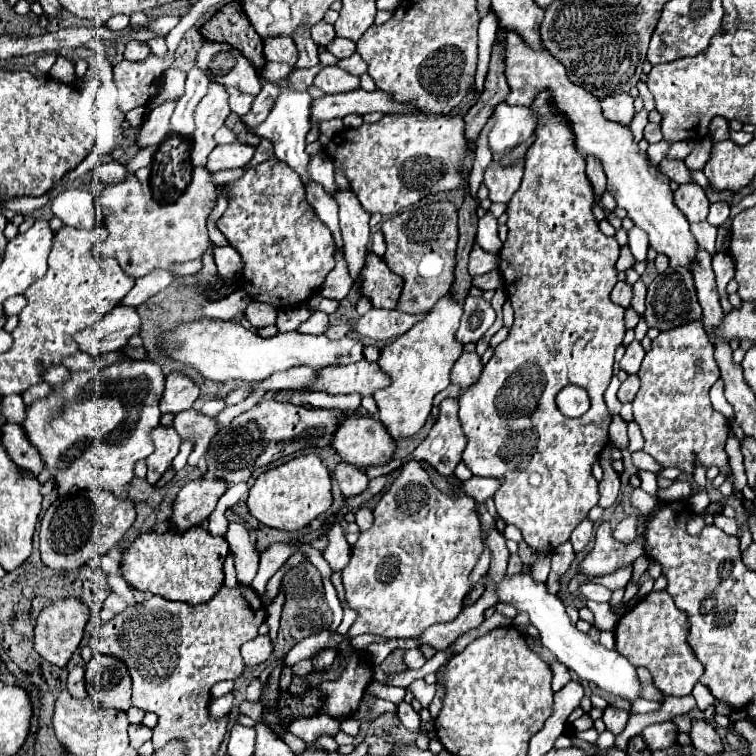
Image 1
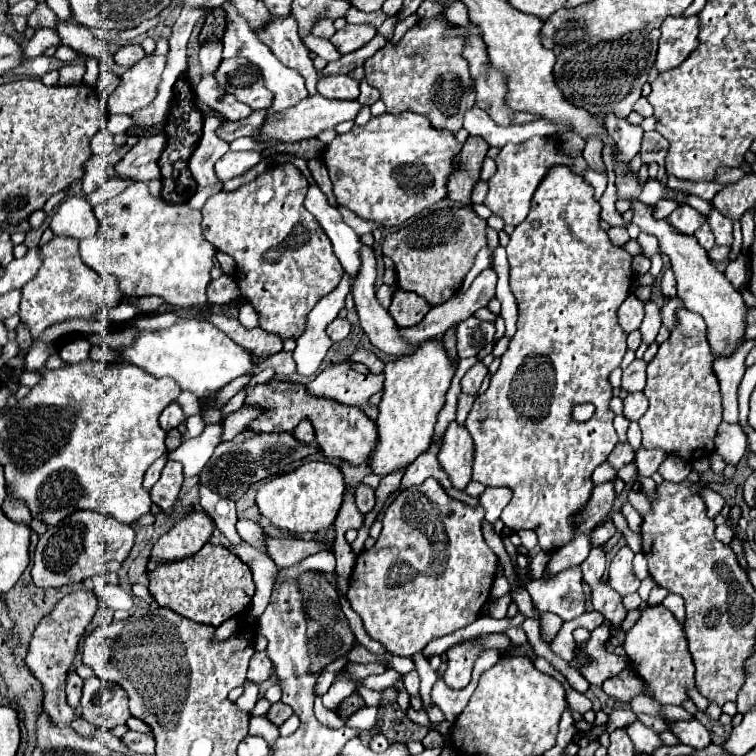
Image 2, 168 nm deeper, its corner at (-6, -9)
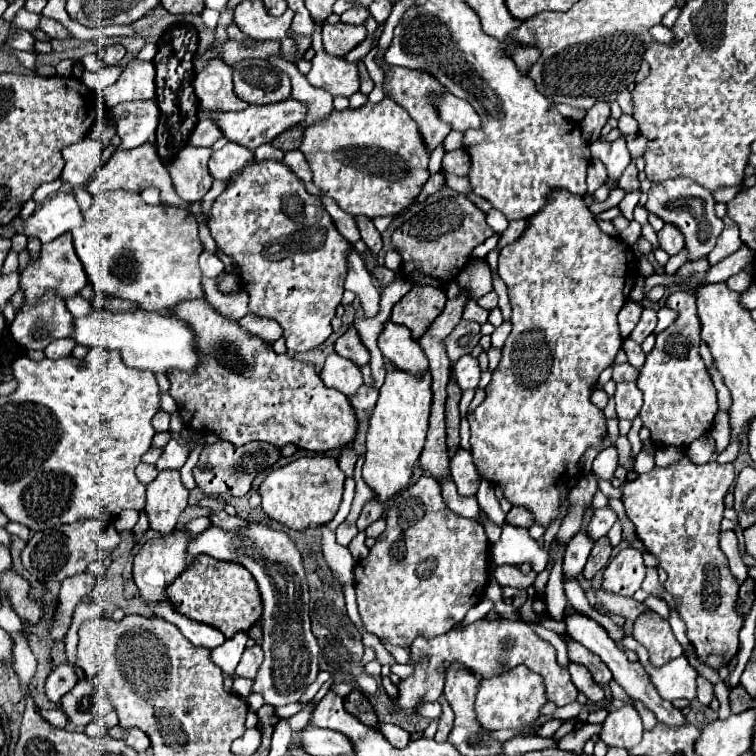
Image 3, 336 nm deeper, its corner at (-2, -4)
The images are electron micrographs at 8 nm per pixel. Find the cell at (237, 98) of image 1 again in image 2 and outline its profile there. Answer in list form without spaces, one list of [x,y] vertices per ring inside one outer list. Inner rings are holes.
[[[205,72],[201,82],[195,86],[197,98],[217,114],[227,120],[241,120],[249,116],[253,110],[247,104],[241,104],[233,94],[223,90],[215,78],[215,72]]]

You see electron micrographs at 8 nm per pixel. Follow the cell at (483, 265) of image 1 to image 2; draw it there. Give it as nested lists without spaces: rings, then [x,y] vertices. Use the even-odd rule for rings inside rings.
[[[491,268],[483,270],[473,280],[467,292],[457,292],[447,302],[433,306],[421,324],[411,326],[409,330],[401,330],[401,334],[405,334],[409,342],[413,342],[415,346],[429,338],[441,338],[449,328],[473,316],[475,310],[487,306],[489,300],[495,298],[495,284],[497,284],[495,270]]]

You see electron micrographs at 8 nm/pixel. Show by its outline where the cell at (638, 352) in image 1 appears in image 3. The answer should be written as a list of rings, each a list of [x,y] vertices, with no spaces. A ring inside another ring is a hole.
[[[621,363],[613,365],[613,381],[623,383],[623,381],[637,381],[639,369],[635,369],[631,363]]]

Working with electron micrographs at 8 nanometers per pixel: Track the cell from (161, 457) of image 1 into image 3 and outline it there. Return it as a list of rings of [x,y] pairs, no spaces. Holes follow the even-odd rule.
[[[159,471],[157,479],[147,485],[145,511],[149,515],[149,527],[163,535],[171,533],[181,511],[187,507],[187,495],[189,491],[183,487],[179,471]]]

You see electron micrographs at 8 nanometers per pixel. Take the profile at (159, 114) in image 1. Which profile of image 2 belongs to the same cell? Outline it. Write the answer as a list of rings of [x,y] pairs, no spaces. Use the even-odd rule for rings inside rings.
[[[163,134],[143,136],[143,138],[115,164],[115,174],[117,174],[119,178],[127,178],[127,180],[133,180],[133,182],[159,180],[159,178],[161,178],[161,172],[159,172],[157,160],[159,160],[163,148],[165,148],[165,136],[163,136]]]

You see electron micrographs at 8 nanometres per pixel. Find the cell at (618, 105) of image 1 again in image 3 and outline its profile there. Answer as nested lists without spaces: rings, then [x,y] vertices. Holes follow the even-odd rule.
[[[621,135],[617,141],[613,143],[597,143],[595,147],[591,147],[591,155],[601,159],[607,167],[607,183],[611,183],[615,187],[617,179],[621,177],[621,173],[625,171],[625,167],[629,165],[631,157],[629,157],[629,149],[627,149],[627,141],[625,135]]]

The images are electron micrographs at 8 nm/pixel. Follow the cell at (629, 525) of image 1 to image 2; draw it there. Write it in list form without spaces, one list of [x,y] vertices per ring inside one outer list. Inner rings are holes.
[[[621,548],[609,566],[609,582],[615,582],[615,590],[625,596],[637,590],[637,578],[633,574],[633,550]]]

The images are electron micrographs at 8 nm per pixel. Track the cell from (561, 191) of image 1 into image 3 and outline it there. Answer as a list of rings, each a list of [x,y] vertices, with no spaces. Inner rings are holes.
[[[557,189],[557,193],[553,193],[553,197],[549,197],[549,205],[545,205],[545,209],[541,209],[541,213],[535,213],[533,217],[527,219],[527,229],[521,233],[521,237],[515,243],[503,247],[501,253],[499,253],[499,267],[497,267],[497,271],[499,271],[499,275],[505,281],[507,291],[509,291],[509,301],[511,301],[511,309],[513,309],[513,317],[511,317],[513,331],[511,331],[511,335],[507,337],[507,341],[505,341],[505,345],[501,349],[499,367],[493,371],[491,383],[485,389],[487,391],[487,399],[473,413],[469,413],[469,425],[471,425],[471,441],[469,443],[471,443],[473,463],[475,463],[477,471],[479,471],[479,475],[483,479],[489,479],[493,485],[501,487],[505,499],[511,505],[525,507],[527,511],[531,511],[535,523],[545,527],[545,529],[557,519],[561,503],[565,501],[567,493],[575,487],[575,483],[581,479],[581,467],[579,467],[581,457],[585,455],[585,451],[589,447],[601,445],[605,435],[607,435],[607,419],[605,419],[603,411],[591,403],[589,397],[591,397],[591,393],[593,393],[593,389],[597,385],[599,373],[603,369],[607,369],[615,361],[615,355],[617,355],[617,351],[623,345],[623,339],[621,339],[619,327],[617,327],[617,313],[619,313],[621,305],[627,301],[629,291],[633,287],[633,283],[629,279],[635,273],[633,271],[635,267],[637,267],[637,259],[633,255],[633,249],[627,243],[623,243],[621,239],[605,235],[597,227],[595,215],[585,205],[585,199],[577,197],[573,193],[565,193],[565,189]]]

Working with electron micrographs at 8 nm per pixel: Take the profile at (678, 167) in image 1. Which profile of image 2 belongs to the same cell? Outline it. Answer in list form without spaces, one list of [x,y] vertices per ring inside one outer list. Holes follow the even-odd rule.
[[[714,208],[709,214],[709,224],[713,226],[717,244],[719,246],[731,246],[731,242],[733,242],[733,222],[729,222],[729,218],[725,218],[719,210]]]

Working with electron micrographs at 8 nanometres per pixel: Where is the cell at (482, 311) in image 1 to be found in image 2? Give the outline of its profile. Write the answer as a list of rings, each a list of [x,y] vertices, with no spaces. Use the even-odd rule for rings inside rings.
[[[469,316],[465,322],[457,326],[457,332],[455,332],[459,358],[477,356],[485,344],[493,342],[493,334],[495,334],[495,324]]]

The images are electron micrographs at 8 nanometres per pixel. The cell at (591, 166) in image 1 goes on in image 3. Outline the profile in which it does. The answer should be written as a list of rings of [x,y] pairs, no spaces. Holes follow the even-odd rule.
[[[599,101],[593,109],[587,111],[585,119],[581,121],[581,133],[585,137],[585,141],[597,141],[601,137],[601,129],[607,123],[611,111],[609,111],[609,103]]]

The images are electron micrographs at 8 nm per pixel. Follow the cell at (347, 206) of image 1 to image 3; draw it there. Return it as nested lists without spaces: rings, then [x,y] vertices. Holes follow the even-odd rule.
[[[385,321],[383,331],[379,333],[377,345],[381,353],[399,369],[409,373],[423,373],[429,367],[429,361],[417,341],[411,339],[409,329]]]

